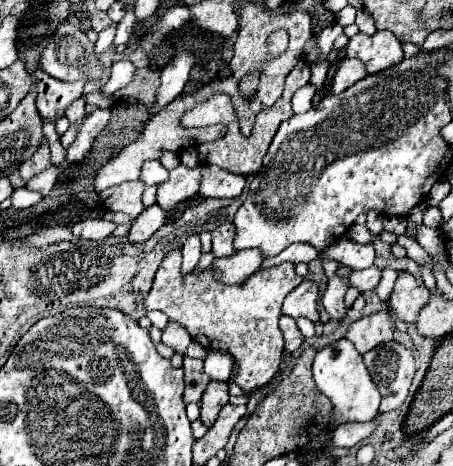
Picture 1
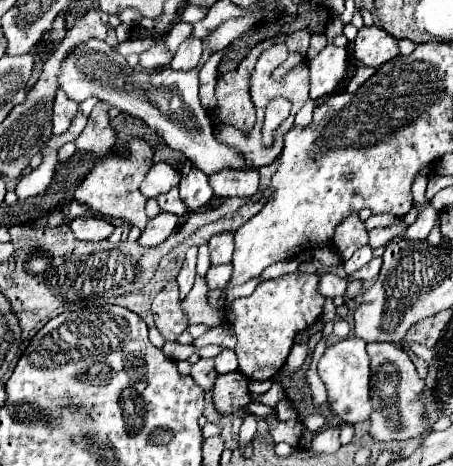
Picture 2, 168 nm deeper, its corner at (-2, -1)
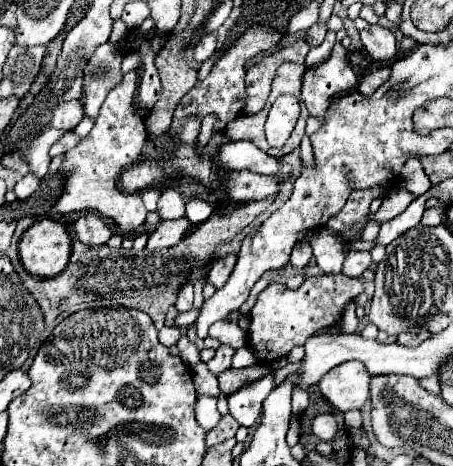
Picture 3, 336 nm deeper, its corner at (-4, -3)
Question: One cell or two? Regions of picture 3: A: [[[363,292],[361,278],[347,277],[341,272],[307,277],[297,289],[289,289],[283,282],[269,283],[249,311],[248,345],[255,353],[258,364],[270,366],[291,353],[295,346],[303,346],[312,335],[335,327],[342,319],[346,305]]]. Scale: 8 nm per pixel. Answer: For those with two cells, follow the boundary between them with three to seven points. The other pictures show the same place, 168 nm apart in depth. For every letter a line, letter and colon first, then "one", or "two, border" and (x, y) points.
A: one

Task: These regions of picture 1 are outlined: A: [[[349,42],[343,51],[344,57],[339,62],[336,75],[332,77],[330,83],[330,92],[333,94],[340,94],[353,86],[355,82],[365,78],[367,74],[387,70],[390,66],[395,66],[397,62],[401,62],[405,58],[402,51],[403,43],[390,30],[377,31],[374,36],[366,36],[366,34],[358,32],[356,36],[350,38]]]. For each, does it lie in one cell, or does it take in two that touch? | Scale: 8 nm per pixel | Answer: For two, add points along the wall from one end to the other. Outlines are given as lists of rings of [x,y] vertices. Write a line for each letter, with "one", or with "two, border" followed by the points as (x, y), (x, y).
A: two, border (344, 57), (359, 59), (367, 73)

